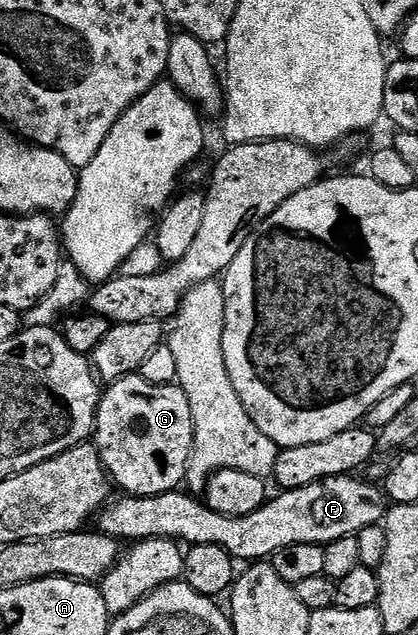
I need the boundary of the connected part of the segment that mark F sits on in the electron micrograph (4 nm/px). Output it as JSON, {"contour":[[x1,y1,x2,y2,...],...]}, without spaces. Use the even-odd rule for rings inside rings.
{"contour":[[337,475,300,489,279,490,275,499,274,496,267,498,263,507,244,517,216,513,201,498,182,489,159,495,118,497,122,499,107,502,98,512,96,527,102,534,119,541,172,539,186,545,216,545,235,561,266,561,280,549,288,549,288,545,325,545,340,541,340,537,357,535,364,529,379,526,388,510,385,494,372,484,354,478,358,477]]}

